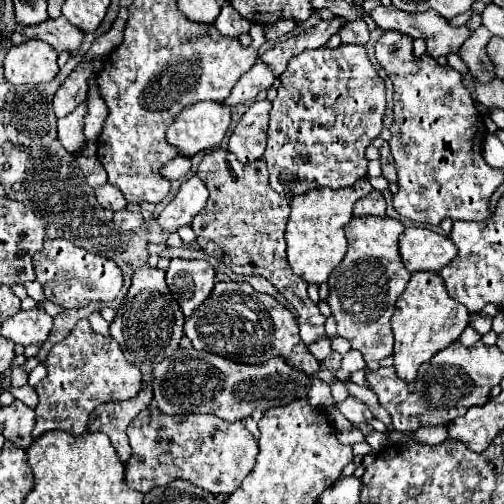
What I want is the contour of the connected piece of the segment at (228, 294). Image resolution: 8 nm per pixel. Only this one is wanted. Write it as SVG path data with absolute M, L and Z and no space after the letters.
M215 283L211 295L185 321L185 335L195 349L207 349L215 355L241 363L263 363L271 357L285 357L291 365L315 375L321 367L317 357L299 337L297 317L271 295L257 293L249 283Z

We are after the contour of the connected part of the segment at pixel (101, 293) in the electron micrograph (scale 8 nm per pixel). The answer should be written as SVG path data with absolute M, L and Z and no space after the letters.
M47 239L43 249L33 257L33 267L37 281L43 285L45 299L65 309L85 307L89 301L111 303L123 285L121 269L111 259L93 255L67 239Z

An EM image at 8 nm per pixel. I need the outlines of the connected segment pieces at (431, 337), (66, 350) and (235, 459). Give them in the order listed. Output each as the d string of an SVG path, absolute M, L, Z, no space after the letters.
M417 271L411 275L403 295L395 303L395 313L391 317L391 327L395 335L395 369L397 375L405 381L413 381L417 377L417 369L421 363L429 361L437 351L449 347L461 335L461 331L469 323L469 311L455 299L451 299L445 291L445 281L439 273L433 271Z
M81 319L63 341L53 345L45 359L45 367L47 377L35 385L39 405L35 407L37 423L31 433L33 437L53 429L83 435L89 415L97 405L113 399L131 399L141 391L141 371L123 357L113 337L95 333L87 319Z
M149 405L127 427L133 459L127 463L125 481L131 489L147 493L151 487L171 483L175 477L189 479L197 487L213 493L233 493L251 473L259 453L253 435L243 421L223 421L217 415L165 415Z

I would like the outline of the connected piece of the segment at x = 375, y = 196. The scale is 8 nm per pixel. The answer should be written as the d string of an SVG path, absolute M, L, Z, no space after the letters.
M373 189L369 195L361 197L355 203L353 215L385 215L385 199L383 199L383 193L377 191L377 189Z

